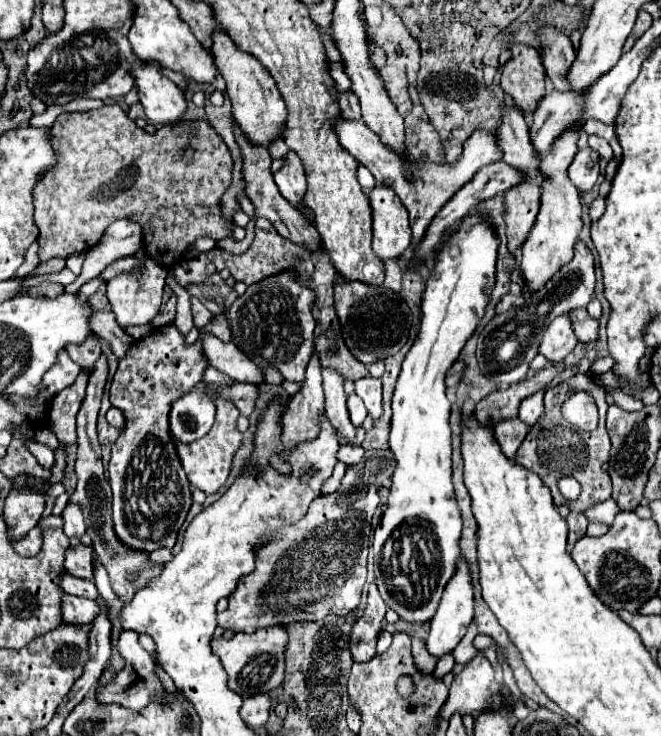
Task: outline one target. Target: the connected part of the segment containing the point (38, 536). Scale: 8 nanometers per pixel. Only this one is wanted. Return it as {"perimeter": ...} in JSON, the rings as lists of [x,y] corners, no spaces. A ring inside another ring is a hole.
{"perimeter":[[[34,527],[32,533],[28,533],[26,537],[22,537],[22,541],[12,543],[12,547],[16,549],[16,553],[22,555],[22,557],[36,555],[40,551],[40,541],[42,541],[42,533],[40,531],[42,531],[40,527]]]}

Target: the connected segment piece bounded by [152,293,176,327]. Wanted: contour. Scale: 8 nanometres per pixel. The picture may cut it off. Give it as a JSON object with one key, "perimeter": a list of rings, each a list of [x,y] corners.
{"perimeter":[[[176,293],[170,295],[170,299],[166,301],[162,313],[158,313],[158,317],[152,321],[152,325],[158,325],[158,327],[164,327],[164,325],[170,325],[176,317]]]}

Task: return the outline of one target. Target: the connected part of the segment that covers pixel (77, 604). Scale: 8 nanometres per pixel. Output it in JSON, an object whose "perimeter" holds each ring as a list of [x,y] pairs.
{"perimeter":[[[66,595],[62,599],[62,621],[68,625],[90,625],[98,617],[98,603],[84,597]]]}

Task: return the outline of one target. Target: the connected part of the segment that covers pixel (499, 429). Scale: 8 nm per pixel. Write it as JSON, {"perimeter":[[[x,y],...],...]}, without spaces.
{"perimeter":[[[508,419],[508,421],[500,421],[494,427],[494,439],[498,441],[502,453],[508,459],[514,459],[518,447],[522,445],[524,437],[528,433],[528,427],[520,421],[520,419]]]}

